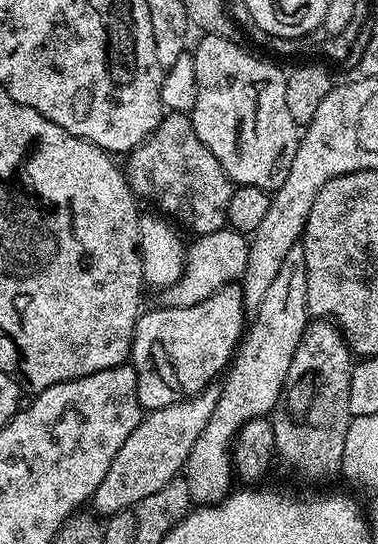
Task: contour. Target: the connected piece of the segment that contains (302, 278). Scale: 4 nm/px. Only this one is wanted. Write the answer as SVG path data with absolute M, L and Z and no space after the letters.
M299 244L284 256L284 264L280 264L280 272L276 272L268 287L260 303L260 312L256 314L256 320L249 323L225 375L227 378L221 383L222 395L212 412L212 420L208 420L204 432L200 432L196 444L192 444L192 452L188 452L184 477L190 489L191 503L212 506L231 493L230 481L233 483L236 478L232 457L234 437L245 422L267 417L281 400L292 356L296 356L300 336L306 331L307 304L308 272L304 264L304 247Z

